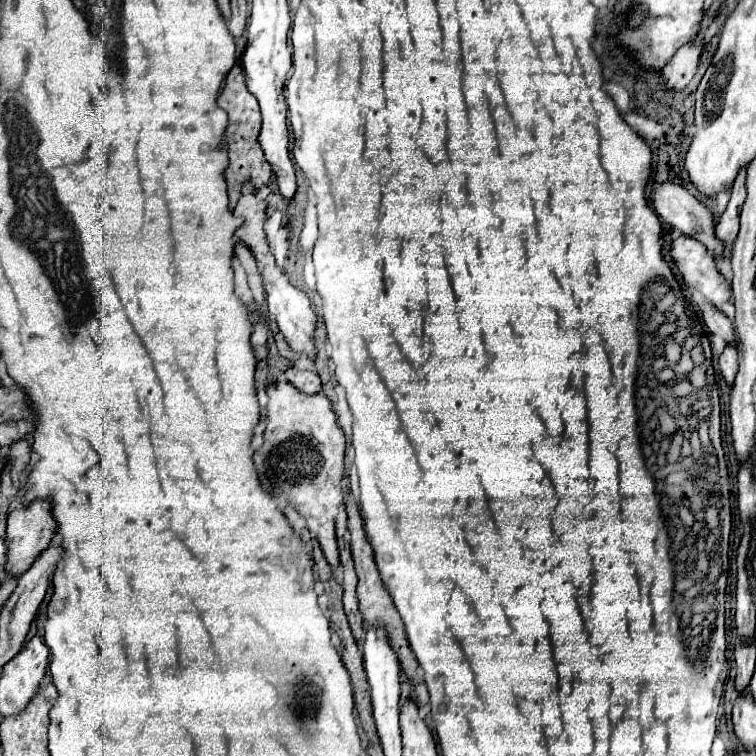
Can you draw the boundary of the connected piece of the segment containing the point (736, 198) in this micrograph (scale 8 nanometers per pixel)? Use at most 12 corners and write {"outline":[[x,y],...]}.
{"outline":[[746,172],[734,182],[728,208],[716,226],[716,238],[724,244],[718,262],[730,260],[738,234]]}

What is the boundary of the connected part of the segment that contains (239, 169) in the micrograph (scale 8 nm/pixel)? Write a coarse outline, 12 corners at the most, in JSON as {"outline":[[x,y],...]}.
{"outline":[[234,66],[218,98],[228,112],[230,206],[240,184],[264,188],[272,168],[258,144],[260,108]]}

